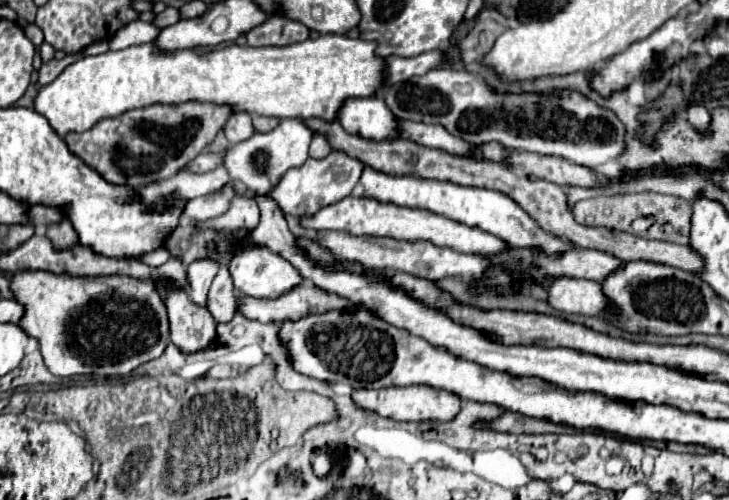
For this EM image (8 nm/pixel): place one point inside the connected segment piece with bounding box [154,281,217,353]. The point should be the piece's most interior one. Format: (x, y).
(191, 328)

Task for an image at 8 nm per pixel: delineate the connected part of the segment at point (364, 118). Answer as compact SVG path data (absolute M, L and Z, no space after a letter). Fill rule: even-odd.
M352 97L348 101L344 101L344 105L340 107L338 113L340 125L350 131L352 135L360 135L364 139L374 139L374 141L382 141L382 139L396 139L398 131L396 131L396 117L392 115L392 111L384 105L382 97Z

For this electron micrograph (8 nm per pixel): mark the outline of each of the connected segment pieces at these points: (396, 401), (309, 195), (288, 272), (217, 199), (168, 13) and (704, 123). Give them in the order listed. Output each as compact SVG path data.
M408 385L408 387L388 387L378 391L360 389L352 393L352 399L356 405L376 411L382 417L392 417L396 421L450 421L460 411L460 397L456 397L450 391L434 389L428 385Z
M332 151L328 157L324 159L308 159L302 167L290 169L268 193L268 197L278 205L278 209L284 215L292 215L292 217L312 217L312 213L316 213L318 209L336 203L344 197L348 197L352 193L352 189L356 187L360 173L362 173L362 161L348 157L346 153L340 151Z
M242 247L234 251L234 257L230 259L228 267L234 279L234 287L242 295L256 297L256 299L276 299L284 293L290 293L296 285L304 281L304 277L300 277L300 271L290 261L284 261L284 257L264 247Z
M226 187L222 193L212 193L206 197L196 197L184 205L182 219L186 221L208 221L222 215L234 197L232 187Z
M166 7L160 15L156 15L154 25L156 25L156 27L168 27L168 25L174 25L176 21L180 21L180 13L178 13L178 9L174 9L174 7Z
M692 105L688 109L688 121L690 121L690 125L696 125L696 129L708 129L708 125L712 123L712 117L706 107Z

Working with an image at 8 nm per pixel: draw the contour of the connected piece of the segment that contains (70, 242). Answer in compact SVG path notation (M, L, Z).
M60 221L56 223L56 229L48 229L48 239L52 241L56 251L64 251L80 245L80 241L76 241L76 229L72 227L70 221Z

